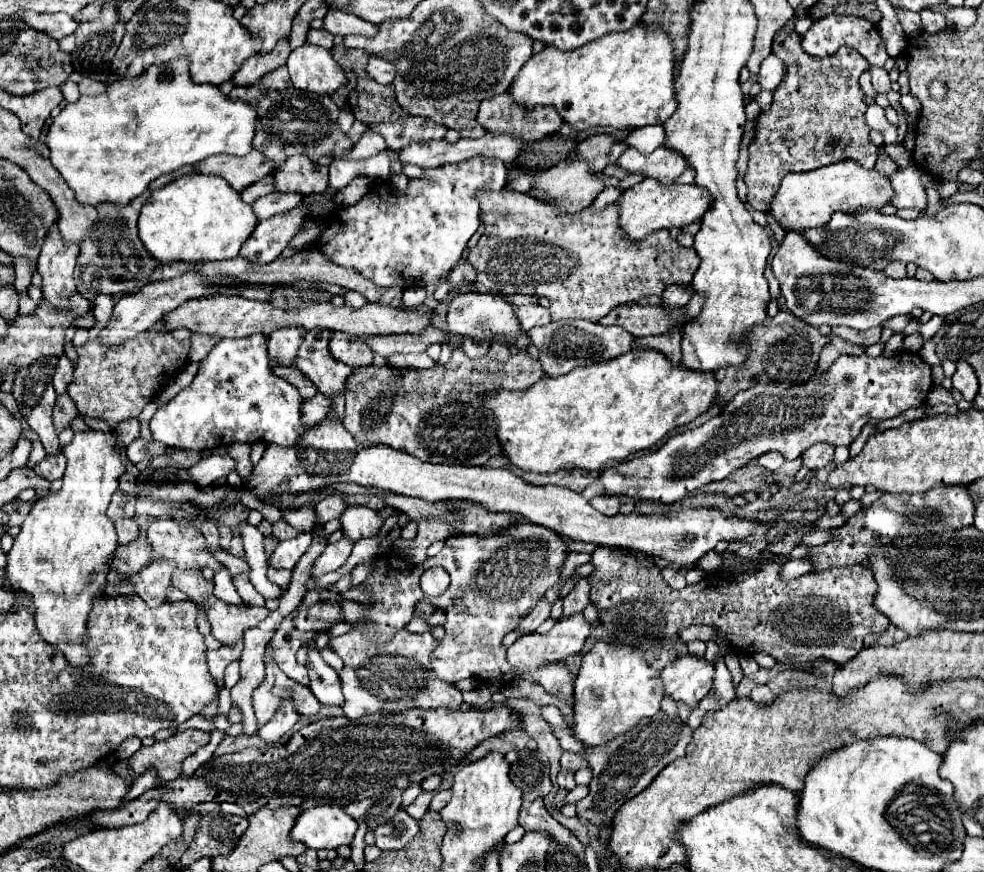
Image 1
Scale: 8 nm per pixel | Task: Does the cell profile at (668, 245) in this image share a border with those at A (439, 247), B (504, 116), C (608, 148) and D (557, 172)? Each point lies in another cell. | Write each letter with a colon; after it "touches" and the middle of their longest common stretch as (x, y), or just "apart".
A: touches (478, 202)
B: apart
C: apart
D: touches (544, 202)

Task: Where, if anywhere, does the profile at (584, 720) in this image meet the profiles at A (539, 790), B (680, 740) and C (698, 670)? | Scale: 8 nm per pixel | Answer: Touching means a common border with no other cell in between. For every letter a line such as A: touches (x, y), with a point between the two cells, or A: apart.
A: apart
B: touches (612, 738)
C: touches (661, 671)

